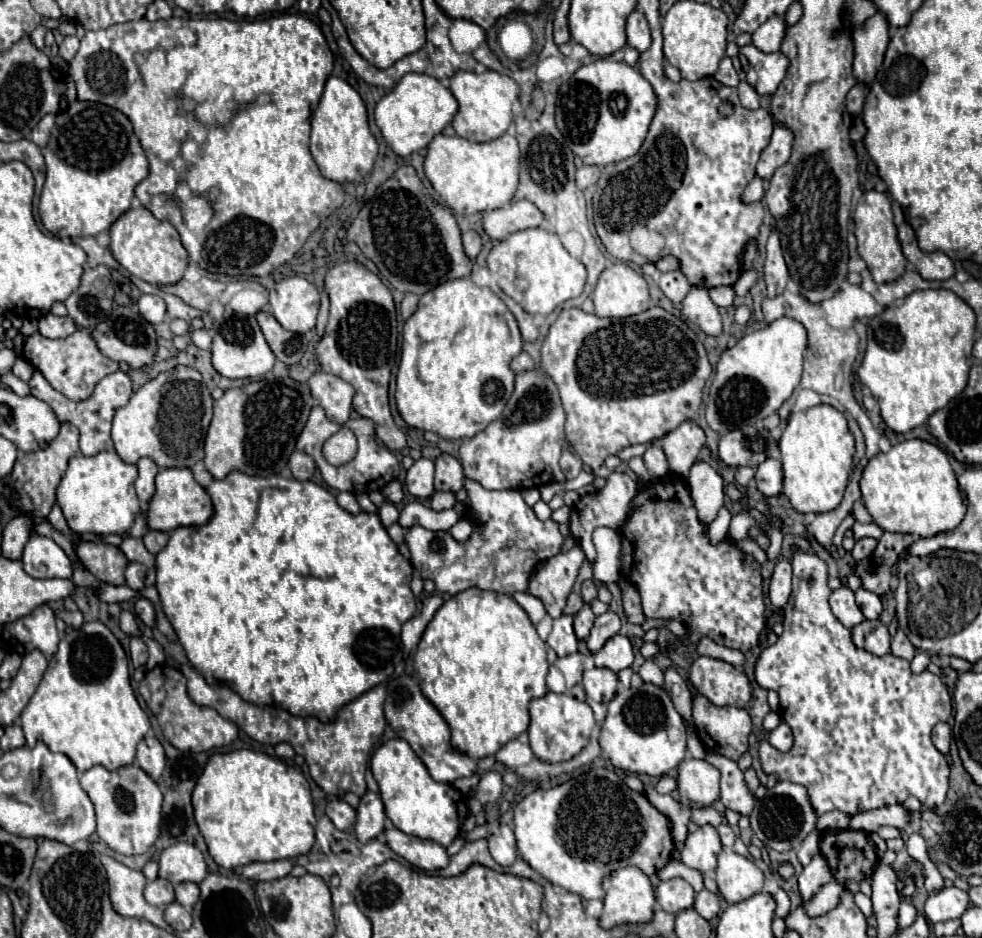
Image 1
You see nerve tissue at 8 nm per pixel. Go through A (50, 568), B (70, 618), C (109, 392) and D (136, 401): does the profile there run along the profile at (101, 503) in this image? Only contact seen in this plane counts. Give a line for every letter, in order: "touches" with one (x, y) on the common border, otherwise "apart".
A: apart
B: apart
C: touches (95, 454)
D: touches (121, 458)

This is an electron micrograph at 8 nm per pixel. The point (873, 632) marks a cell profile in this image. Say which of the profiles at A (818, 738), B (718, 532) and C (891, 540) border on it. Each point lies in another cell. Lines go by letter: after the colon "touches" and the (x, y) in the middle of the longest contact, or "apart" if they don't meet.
A: touches (866, 649)
B: apart
C: apart

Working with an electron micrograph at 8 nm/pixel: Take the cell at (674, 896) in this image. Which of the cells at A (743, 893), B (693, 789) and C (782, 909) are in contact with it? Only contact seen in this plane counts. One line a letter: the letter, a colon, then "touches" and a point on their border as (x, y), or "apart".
A: apart
B: apart
C: apart

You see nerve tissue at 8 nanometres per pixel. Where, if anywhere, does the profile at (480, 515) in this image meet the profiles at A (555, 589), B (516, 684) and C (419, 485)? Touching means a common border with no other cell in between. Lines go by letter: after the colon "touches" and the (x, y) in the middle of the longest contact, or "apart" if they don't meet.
A: touches (536, 567)
B: touches (481, 589)
C: apart

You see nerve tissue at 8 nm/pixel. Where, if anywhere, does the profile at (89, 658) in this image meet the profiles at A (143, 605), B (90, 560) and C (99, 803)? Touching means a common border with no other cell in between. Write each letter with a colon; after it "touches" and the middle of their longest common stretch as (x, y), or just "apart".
A: apart
B: apart
C: touches (105, 767)

